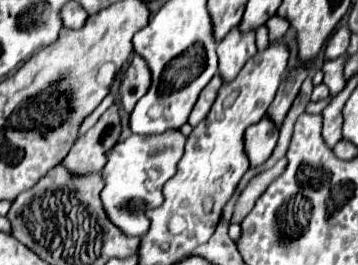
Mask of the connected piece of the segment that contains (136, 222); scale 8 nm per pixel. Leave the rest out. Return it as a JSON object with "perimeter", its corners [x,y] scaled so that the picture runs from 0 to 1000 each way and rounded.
{"perimeter":[[[461,498],[455,513],[360,513],[355,528],[321,543],[299,589],[288,634],[288,672],[299,679],[288,709],[288,777],[304,830],[355,875],[355,891],[399,891],[416,868],[411,792],[455,770],[450,709],[489,664],[494,611],[511,589],[517,513],[506,498]]]}

